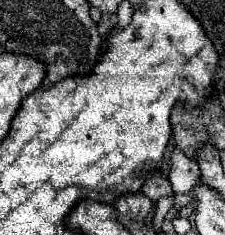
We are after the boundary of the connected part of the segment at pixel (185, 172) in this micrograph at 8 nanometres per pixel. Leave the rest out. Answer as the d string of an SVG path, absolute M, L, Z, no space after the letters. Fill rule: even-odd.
M182 151L172 153L172 163L170 163L170 183L174 187L174 193L188 193L200 185L200 169L198 163L184 157Z

